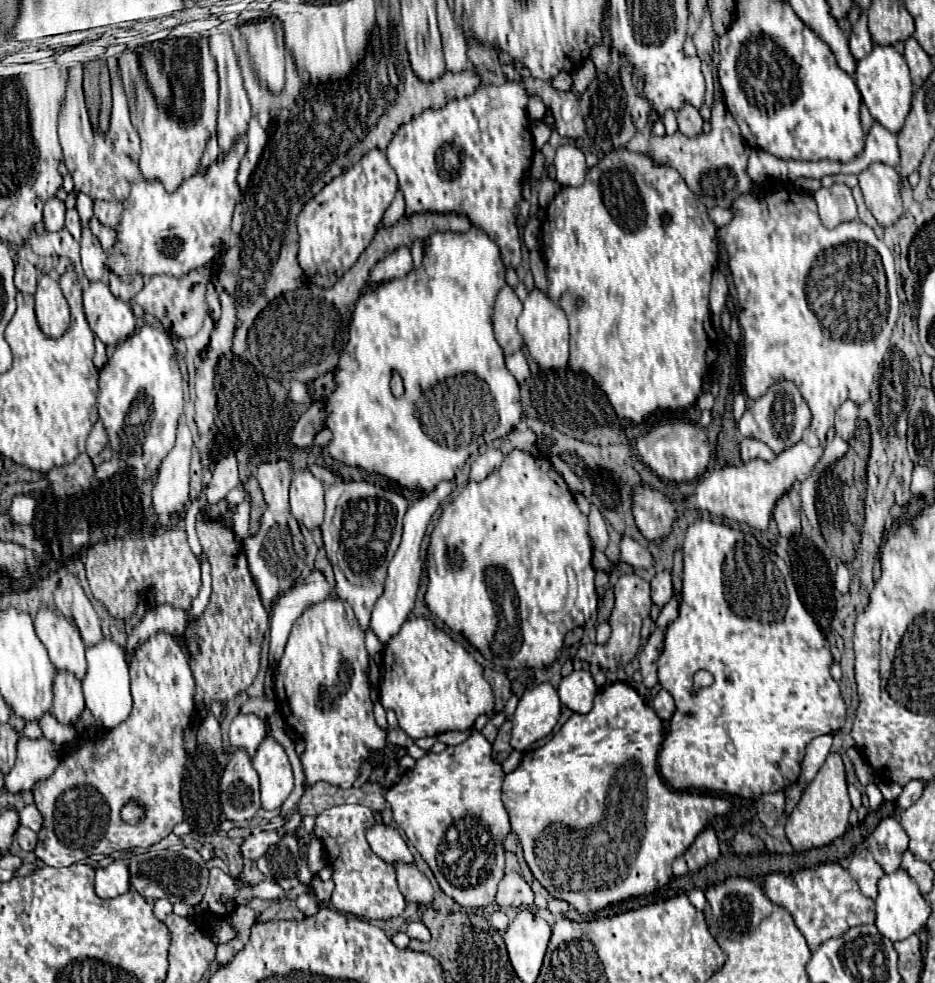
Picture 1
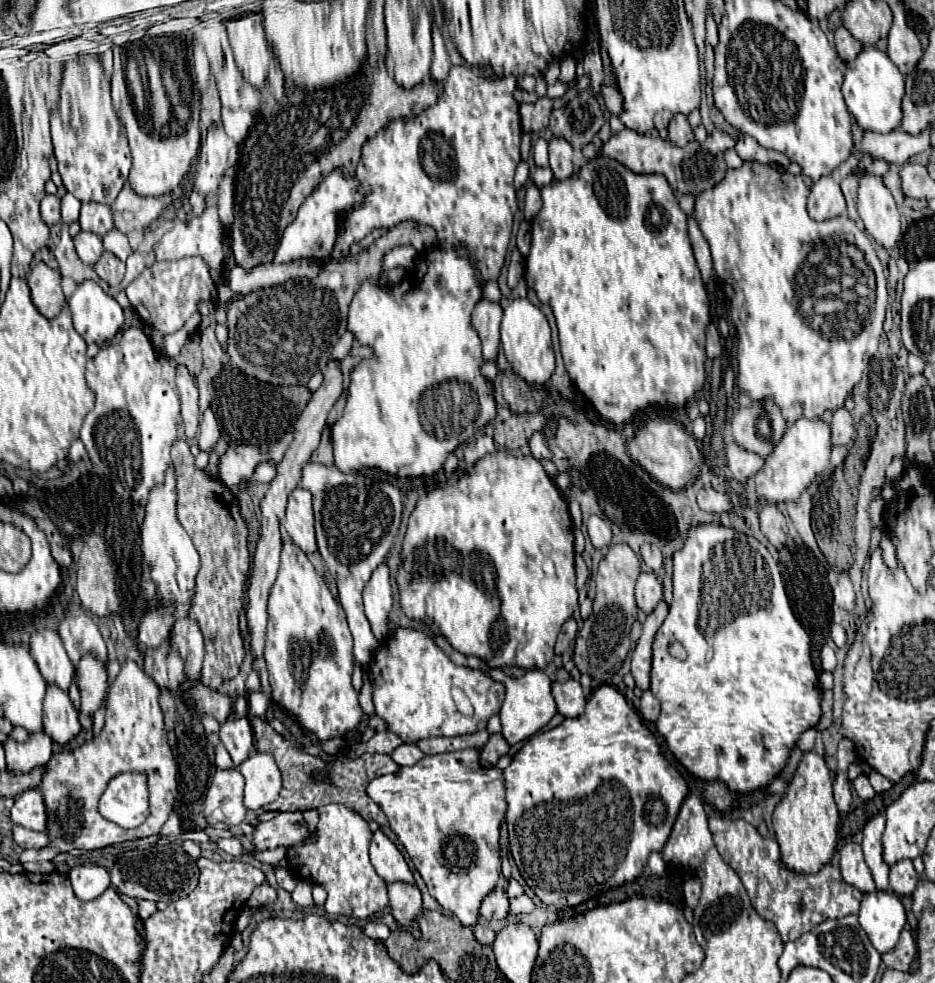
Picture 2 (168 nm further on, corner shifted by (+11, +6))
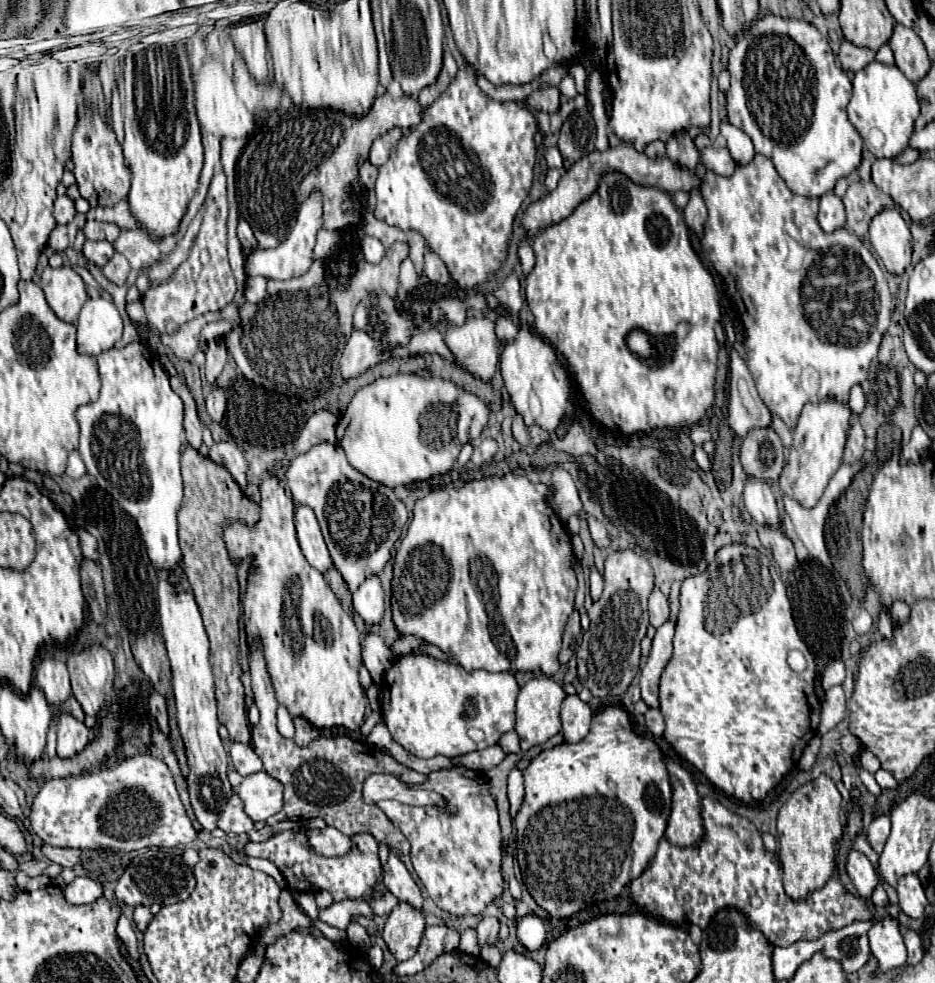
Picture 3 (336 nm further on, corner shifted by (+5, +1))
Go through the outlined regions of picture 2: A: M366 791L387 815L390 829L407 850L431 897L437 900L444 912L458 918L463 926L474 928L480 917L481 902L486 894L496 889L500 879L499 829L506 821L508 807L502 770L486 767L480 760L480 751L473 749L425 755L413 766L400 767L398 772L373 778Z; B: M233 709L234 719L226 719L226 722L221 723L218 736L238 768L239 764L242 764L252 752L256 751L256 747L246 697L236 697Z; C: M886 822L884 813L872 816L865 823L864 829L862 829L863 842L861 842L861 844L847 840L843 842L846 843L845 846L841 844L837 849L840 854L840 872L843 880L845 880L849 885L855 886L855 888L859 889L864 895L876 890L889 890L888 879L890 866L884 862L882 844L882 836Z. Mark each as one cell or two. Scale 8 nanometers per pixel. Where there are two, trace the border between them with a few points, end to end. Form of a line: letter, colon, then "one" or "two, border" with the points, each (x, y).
A: one
B: one
C: two, border (861, 844), (864, 862), (870, 870), (876, 889)

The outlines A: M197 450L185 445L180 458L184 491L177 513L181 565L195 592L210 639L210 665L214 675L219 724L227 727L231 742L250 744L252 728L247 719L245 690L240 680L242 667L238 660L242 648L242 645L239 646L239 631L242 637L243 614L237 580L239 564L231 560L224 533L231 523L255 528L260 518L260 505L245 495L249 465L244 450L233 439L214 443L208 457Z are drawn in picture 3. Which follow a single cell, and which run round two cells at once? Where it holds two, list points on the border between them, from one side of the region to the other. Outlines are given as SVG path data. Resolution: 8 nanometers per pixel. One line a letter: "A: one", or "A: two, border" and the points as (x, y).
A: two, border (208, 456), (229, 473), (243, 492)

